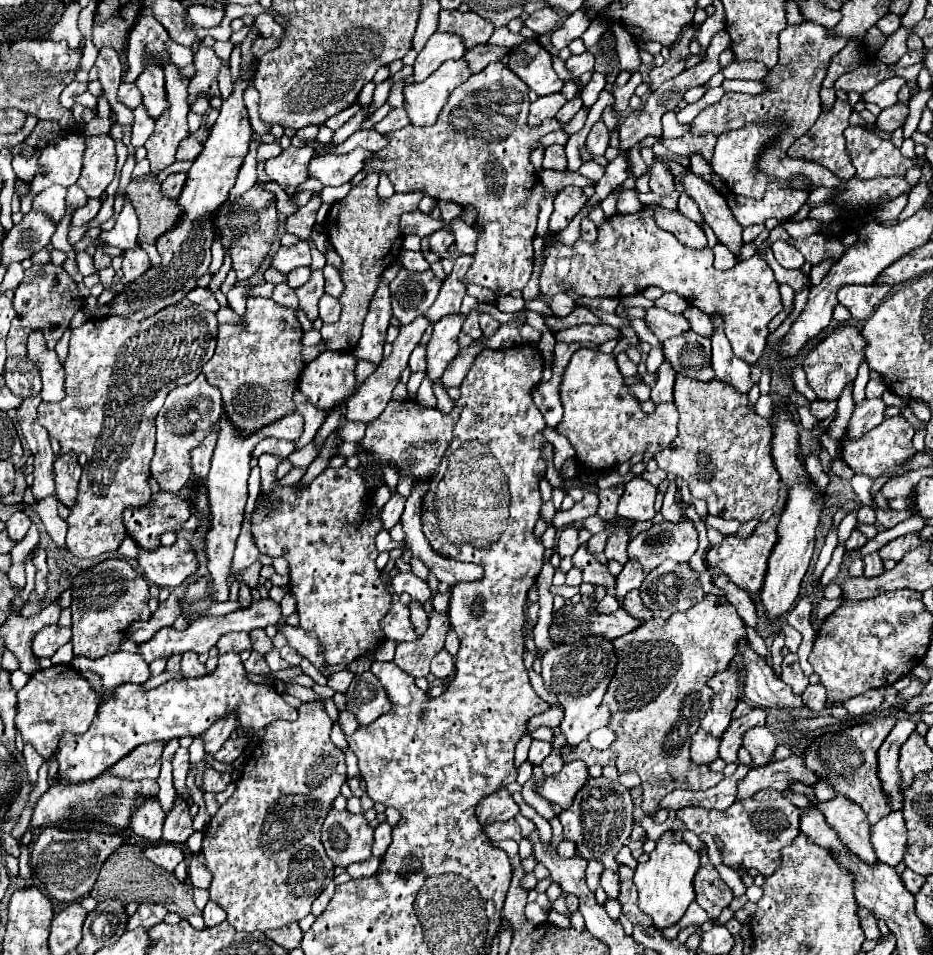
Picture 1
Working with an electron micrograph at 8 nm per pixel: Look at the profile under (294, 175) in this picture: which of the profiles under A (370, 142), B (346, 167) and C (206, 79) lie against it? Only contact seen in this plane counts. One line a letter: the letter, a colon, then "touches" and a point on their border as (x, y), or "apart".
A: touches (311, 149)
B: touches (306, 165)
C: apart

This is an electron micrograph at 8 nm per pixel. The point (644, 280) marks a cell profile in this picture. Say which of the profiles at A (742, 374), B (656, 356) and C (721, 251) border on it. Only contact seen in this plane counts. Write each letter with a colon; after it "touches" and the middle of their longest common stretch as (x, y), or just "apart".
A: touches (729, 340)
B: apart
C: touches (718, 268)

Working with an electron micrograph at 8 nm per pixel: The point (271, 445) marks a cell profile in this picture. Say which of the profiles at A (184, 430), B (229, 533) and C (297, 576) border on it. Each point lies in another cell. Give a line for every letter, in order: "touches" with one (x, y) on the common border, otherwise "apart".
A: apart
B: touches (270, 437)
C: touches (271, 454)

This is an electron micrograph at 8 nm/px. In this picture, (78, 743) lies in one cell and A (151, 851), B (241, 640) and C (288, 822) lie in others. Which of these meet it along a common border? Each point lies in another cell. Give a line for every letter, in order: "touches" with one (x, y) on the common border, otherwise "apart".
A: apart
B: touches (228, 652)
C: touches (283, 719)

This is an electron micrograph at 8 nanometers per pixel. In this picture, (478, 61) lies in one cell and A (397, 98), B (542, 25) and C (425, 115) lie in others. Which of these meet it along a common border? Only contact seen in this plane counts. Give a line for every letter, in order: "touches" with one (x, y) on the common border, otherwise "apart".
A: apart
B: apart
C: touches (467, 66)

